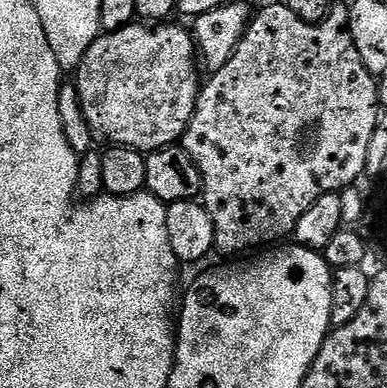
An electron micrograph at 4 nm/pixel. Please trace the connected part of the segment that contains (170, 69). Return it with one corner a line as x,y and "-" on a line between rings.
131,23
122,29
103,32
88,47
76,70
76,84
84,119
99,142
139,151
163,149
181,142
198,102
200,62
191,30
174,24
158,23
151,27
146,23

